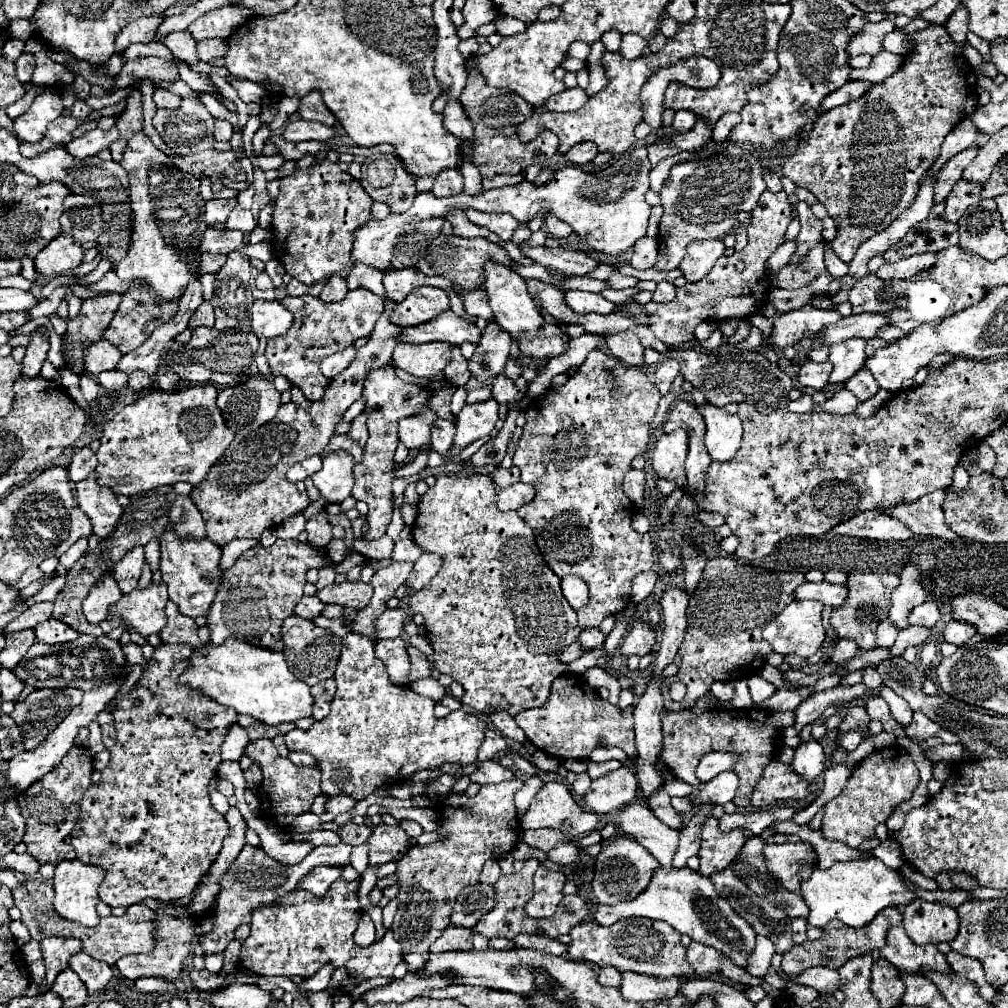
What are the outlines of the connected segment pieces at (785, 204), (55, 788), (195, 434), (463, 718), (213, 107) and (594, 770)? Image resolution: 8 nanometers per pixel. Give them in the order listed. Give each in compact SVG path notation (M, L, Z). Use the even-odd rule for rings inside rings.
M763 191L759 197L757 207L751 211L747 237L749 243L743 251L733 253L731 257L723 257L715 263L715 267L699 281L699 283L687 283L685 287L677 289L677 299L671 303L659 305L659 309L651 315L651 329L653 333L667 345L667 347L679 347L681 343L687 343L693 339L693 329L703 323L717 323L727 317L747 317L751 313L757 313L767 297L765 291L769 289L769 277L767 277L767 259L769 255L783 243L783 235L789 225L789 199L781 193L769 193ZM743 261L745 269L737 271L735 265Z
M71 747L69 753L63 757L59 767L51 771L51 775L45 775L35 783L35 787L29 787L23 791L23 795L17 797L19 811L25 819L25 835L23 843L27 845L27 853L33 855L41 865L51 863L57 865L65 859L77 859L75 849L65 843L65 837L73 831L79 811L81 811L81 797L85 795L87 787L91 785L89 777L93 773L93 755L87 747Z
M191 385L171 393L161 389L145 389L137 401L121 409L103 427L101 447L97 451L99 465L95 469L99 485L109 487L115 495L137 495L157 485L173 485L177 481L199 485L233 441L233 431L229 431L223 423L223 415L217 409L215 399L217 389L211 385Z
M347 633L341 645L343 649L335 671L337 695L331 713L311 729L293 729L283 735L289 751L311 753L319 761L323 793L329 797L355 795L355 799L365 799L373 793L375 785L405 781L419 769L435 769L443 763L469 765L477 761L477 751L487 731L483 719L465 709L435 719L433 699L417 695L411 687L391 683L387 669L375 657L371 639Z
M195 93L199 99L197 101L201 101L205 107L207 107L207 111L213 115L213 117L217 117L217 119L223 119L229 121L233 126L235 132L243 133L242 128L238 124L238 118L236 112L229 111L225 109L224 105L221 105L213 95L209 95L209 93Z
M589 761L587 763L587 773L589 773L589 777L591 779L597 779L597 777L601 777L603 773L607 773L607 771L611 771L611 769L617 769L617 767L621 767L623 763L621 761L605 761L605 763L595 763L595 761Z

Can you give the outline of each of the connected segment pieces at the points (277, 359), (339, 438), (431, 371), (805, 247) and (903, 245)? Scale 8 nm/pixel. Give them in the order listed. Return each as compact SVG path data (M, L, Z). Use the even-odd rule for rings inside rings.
M367 289L349 291L345 299L335 303L325 303L311 295L281 299L281 305L293 313L293 325L285 335L267 341L265 357L273 375L283 375L291 385L299 387L309 401L321 401L327 385L331 383L331 379L325 377L319 369L321 361L331 353L353 345L359 337L365 335L363 331L373 331L383 311L383 303L383 299Z
M335 435L335 437L331 437L329 445L321 451L321 457L329 455L329 453L337 453L337 451L347 451L347 453L351 453L351 455L355 457L355 461L359 461L361 455L363 455L363 449L361 449L353 439L349 439L347 435Z
M443 341L433 343L397 343L393 351L393 365L415 377L433 377L445 369L451 359L451 345Z
M799 201L795 205L795 211L797 211L797 217L801 221L801 231L795 239L797 243L797 249L795 253L789 257L789 263L795 263L795 265L801 265L801 259L809 253L809 249L813 249L815 245L819 245L823 241L821 237L821 231L823 231L823 223L813 215L811 207L803 201Z
M945 201L935 203L925 223L917 223L917 227L913 227L901 241L891 245L883 253L883 259L887 263L893 263L895 259L909 257L915 253L927 253L927 251L937 253L943 247L959 245L957 229L959 229L957 223L949 223L945 219Z

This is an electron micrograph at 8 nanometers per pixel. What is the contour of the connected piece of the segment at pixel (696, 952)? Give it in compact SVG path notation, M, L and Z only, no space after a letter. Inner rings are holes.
M691 943L687 947L687 961L695 967L697 975L709 977L715 973L721 973L723 977L731 979L733 983L747 983L747 985L762 985L764 991L774 999L782 995L782 990L769 986L763 979L751 977L743 969L739 969L727 955L717 951L715 947L707 947L703 943Z

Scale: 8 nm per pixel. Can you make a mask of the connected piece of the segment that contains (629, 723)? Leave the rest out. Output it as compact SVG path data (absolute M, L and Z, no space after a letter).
M567 673L553 681L551 695L537 711L523 711L515 717L517 725L525 731L527 739L545 755L555 759L587 759L597 747L619 747L635 761L635 737L633 737L633 707L619 709L597 695L597 689L589 687L581 675Z

